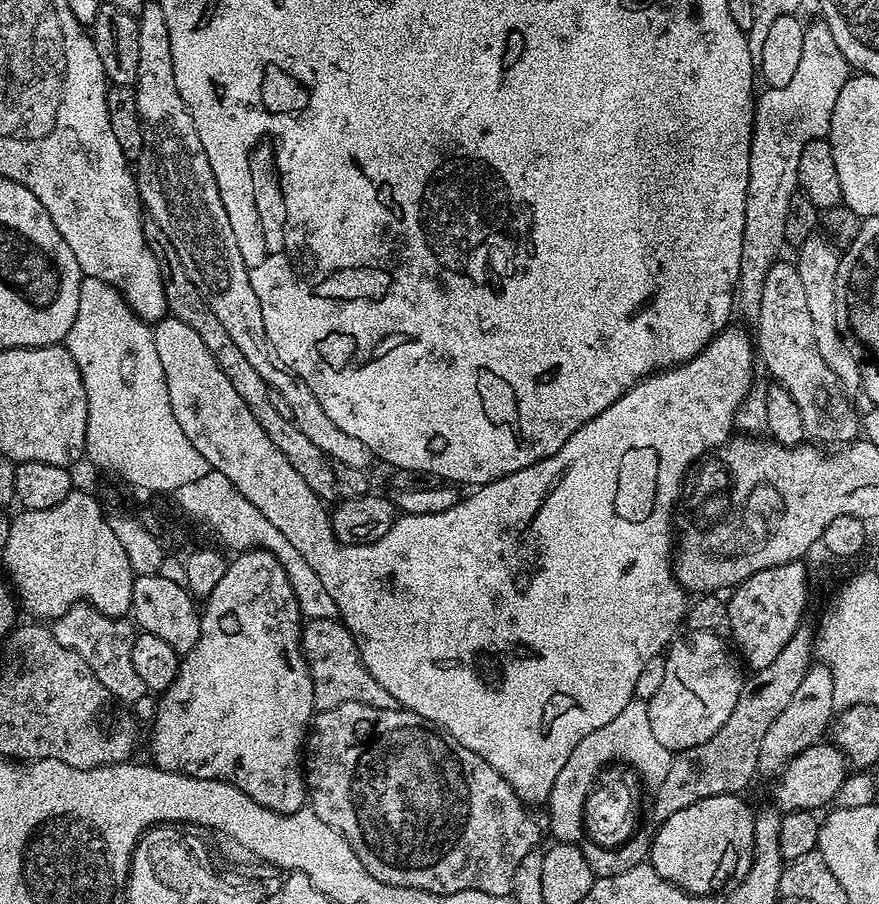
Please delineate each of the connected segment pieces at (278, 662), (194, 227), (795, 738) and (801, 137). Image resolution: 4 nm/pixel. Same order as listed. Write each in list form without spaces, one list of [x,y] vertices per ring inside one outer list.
[[[244,550],[235,561],[229,563],[222,582],[214,588],[214,594],[206,598],[200,617],[200,637],[194,650],[183,653],[180,669],[174,682],[158,696],[158,710],[154,722],[150,726],[152,732],[148,736],[148,752],[151,763],[167,772],[183,772],[185,776],[202,778],[203,780],[224,780],[227,784],[238,786],[242,794],[254,798],[263,808],[275,812],[297,812],[306,804],[306,776],[302,771],[302,749],[314,719],[314,682],[308,673],[308,661],[300,647],[302,631],[302,613],[291,588],[286,569],[269,552],[263,550]]]
[[[148,2],[138,19],[138,78],[134,87],[142,122],[142,154],[134,162],[134,175],[151,223],[158,225],[162,234],[170,238],[170,246],[174,246],[186,274],[190,274],[198,286],[202,298],[210,302],[210,310],[214,310],[230,339],[237,344],[238,350],[242,350],[246,362],[262,374],[269,388],[286,398],[294,426],[298,426],[298,430],[302,430],[302,434],[306,434],[306,438],[310,438],[310,442],[314,442],[330,460],[371,469],[374,464],[371,450],[330,422],[326,410],[322,410],[318,398],[314,398],[314,390],[295,376],[270,346],[266,322],[262,322],[262,306],[258,306],[258,294],[254,294],[254,286],[250,286],[250,274],[242,250],[238,250],[238,238],[234,238],[226,206],[222,206],[222,194],[218,194],[214,170],[210,170],[210,158],[206,158],[194,118],[182,102],[182,94],[178,94],[174,82],[166,14],[162,14],[160,3]]]
[[[826,666],[809,667],[808,673],[802,678],[798,690],[794,690],[794,696],[790,698],[790,704],[782,714],[766,730],[766,738],[762,738],[762,750],[760,751],[760,768],[779,769],[787,765],[791,757],[797,756],[802,750],[806,750],[812,744],[825,735],[826,729],[834,720],[834,678],[832,671]]]
[[[822,18],[814,24],[808,24],[804,30],[804,49],[802,62],[788,85],[781,88],[765,87],[764,93],[756,96],[756,112],[752,115],[752,141],[750,142],[750,178],[746,186],[746,222],[744,223],[744,241],[742,242],[742,266],[738,285],[738,304],[749,310],[759,308],[762,302],[762,282],[766,270],[773,260],[781,255],[780,248],[785,247],[786,210],[790,210],[790,198],[798,191],[798,161],[802,159],[802,150],[814,138],[827,137],[830,130],[830,118],[834,114],[834,102],[848,81],[850,65],[848,59],[838,50],[830,26]]]

